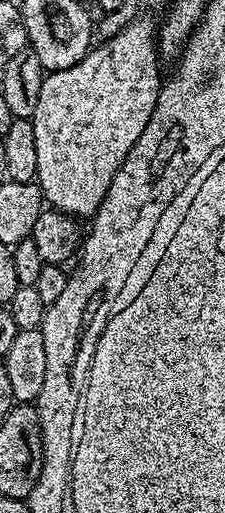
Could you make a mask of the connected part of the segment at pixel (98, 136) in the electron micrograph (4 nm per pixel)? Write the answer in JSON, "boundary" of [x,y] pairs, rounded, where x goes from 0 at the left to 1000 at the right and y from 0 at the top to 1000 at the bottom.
{"boundary":[[[618,31],[516,62],[516,70],[440,80],[351,121],[320,125],[320,133],[231,136],[191,150],[178,197],[160,201],[142,232],[160,257],[160,353],[191,388],[236,407],[316,425],[413,427],[462,382],[480,382],[480,366],[498,366],[498,343],[533,335],[569,296],[587,296],[604,273],[622,273],[622,257],[640,257],[658,234],[676,234],[729,158],[724,146],[702,146],[702,113],[689,37],[680,43]]]}

